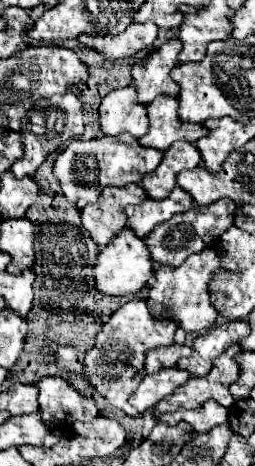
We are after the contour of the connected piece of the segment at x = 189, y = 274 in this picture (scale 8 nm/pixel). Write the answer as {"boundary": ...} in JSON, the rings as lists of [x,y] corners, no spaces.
{"boundary":[[[216,246],[204,248],[198,254],[190,254],[188,260],[178,268],[160,266],[156,270],[156,282],[154,286],[150,286],[148,294],[148,306],[152,316],[160,316],[168,308],[168,316],[176,320],[186,332],[208,330],[218,318],[218,310],[214,308],[208,292],[208,284],[214,278],[216,268],[220,268],[220,252]]]}

